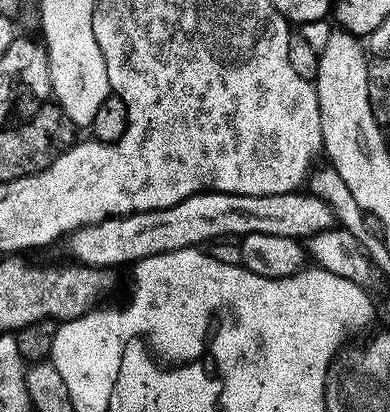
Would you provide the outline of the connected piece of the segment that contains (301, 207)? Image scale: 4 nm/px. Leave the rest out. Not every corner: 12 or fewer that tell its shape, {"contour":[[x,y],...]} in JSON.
{"contour":[[303,190],[202,191],[67,236],[83,267],[127,268],[227,235],[331,228]]}

